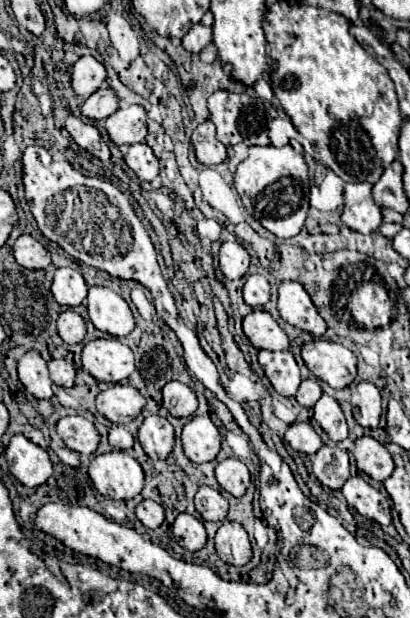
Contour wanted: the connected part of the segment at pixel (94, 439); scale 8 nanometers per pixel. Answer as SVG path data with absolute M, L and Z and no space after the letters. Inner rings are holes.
M64 416L56 422L58 436L66 442L66 446L80 454L94 454L100 442L100 434L94 424L82 416Z

